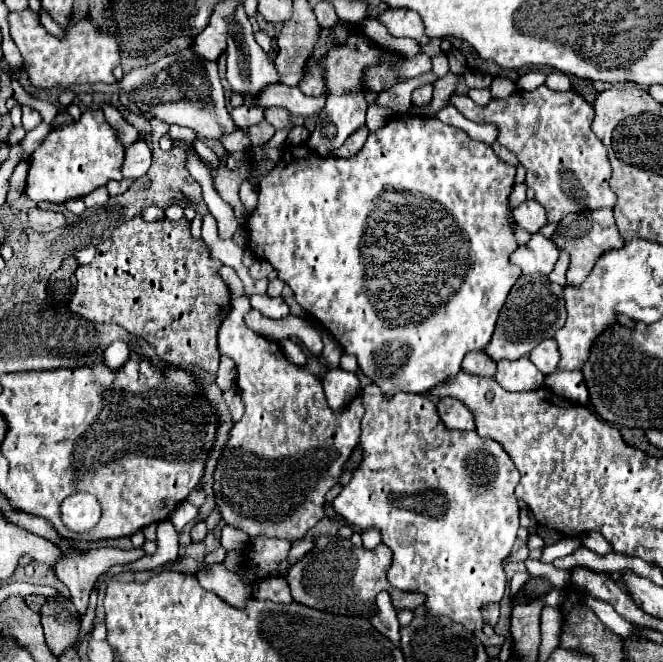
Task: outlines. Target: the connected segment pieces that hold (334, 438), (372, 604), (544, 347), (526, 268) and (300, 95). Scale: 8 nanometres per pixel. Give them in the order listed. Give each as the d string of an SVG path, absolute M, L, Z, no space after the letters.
M232 298L232 310L218 334L220 354L236 362L236 388L244 404L244 416L240 422L234 422L214 470L216 510L228 526L246 532L250 538L264 536L296 542L302 540L318 520L324 518L324 494L338 482L344 462L358 444L364 408L360 406L360 400L354 398L346 410L334 414L328 408L321 380L306 368L288 362L278 342L266 340L248 330L244 314L250 310L252 306L248 298Z
M318 536L314 538L314 548L288 570L286 580L294 602L330 614L372 618L372 614L376 614L376 594L382 590L390 592L396 612L416 610L422 604L418 594L404 594L388 586L386 572L390 562L392 554L384 550L384 544L378 544L374 550L366 550L352 546L350 540L342 540L340 536Z
M544 340L540 342L532 352L530 352L530 360L532 364L542 372L542 374L552 374L558 360L560 360L560 354L558 354L558 346L554 340Z
M532 234L528 244L510 254L510 262L522 268L522 274L550 274L558 260L558 248L542 234Z
M272 84L268 86L268 90L264 90L264 94L260 94L258 98L260 106L272 108L286 108L292 116L300 116L304 120L316 116L324 104L326 104L326 96L306 96L298 86L286 86L286 84Z

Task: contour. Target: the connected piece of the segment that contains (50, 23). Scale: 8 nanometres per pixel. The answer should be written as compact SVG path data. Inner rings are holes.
M43 9L40 12L40 22L42 22L42 25L48 30L48 32L50 32L50 34L54 34L54 36L58 36L58 38L64 36L64 30L62 30L52 17Z

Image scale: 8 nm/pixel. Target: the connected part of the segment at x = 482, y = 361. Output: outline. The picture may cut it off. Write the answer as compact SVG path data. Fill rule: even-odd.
M484 352L468 354L468 358L464 358L464 362L462 362L462 370L468 374L476 374L476 376L494 376L496 362L492 358L488 358Z

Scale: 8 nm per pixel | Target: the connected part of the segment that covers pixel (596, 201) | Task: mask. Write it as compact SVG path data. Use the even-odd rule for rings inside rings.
M538 86L532 92L516 90L512 96L502 100L492 100L488 106L476 106L468 96L452 94L450 104L454 104L468 120L476 124L494 124L498 128L496 142L508 148L520 164L526 168L526 186L534 190L534 200L546 208L548 222L558 222L566 214L570 214L570 202L578 204L582 210L598 210L616 206L616 194L610 190L610 162L606 156L606 148L592 134L590 124L594 118L592 106L576 92L554 92L546 86Z

